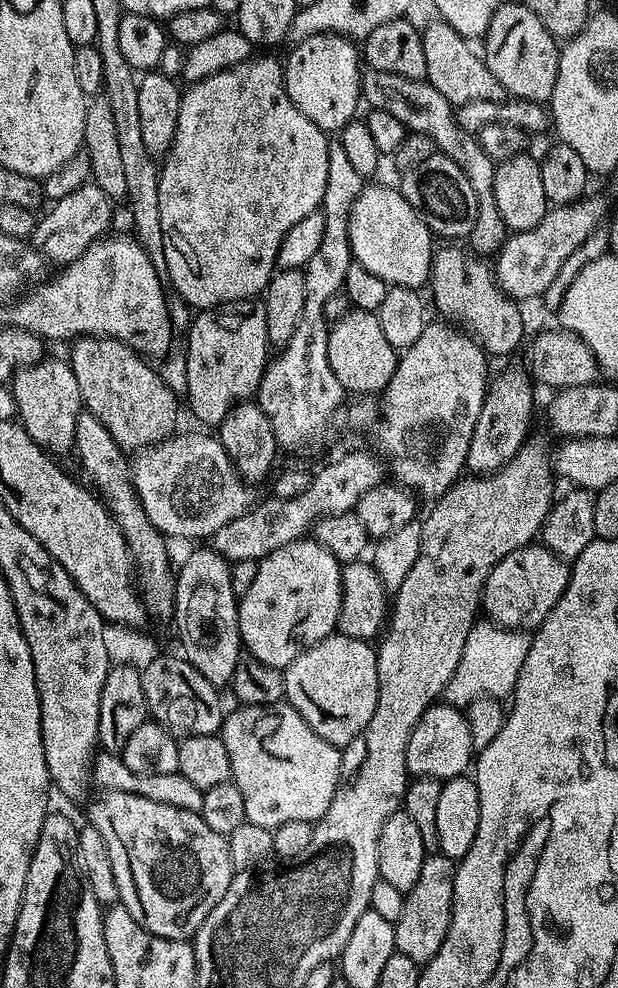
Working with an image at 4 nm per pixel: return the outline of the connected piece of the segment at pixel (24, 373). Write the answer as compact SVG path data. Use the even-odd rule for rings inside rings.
M45 358L28 368L20 368L13 374L10 387L16 403L18 423L26 430L26 434L30 434L33 442L49 454L71 453L76 447L74 426L78 426L82 401L74 370L67 359Z

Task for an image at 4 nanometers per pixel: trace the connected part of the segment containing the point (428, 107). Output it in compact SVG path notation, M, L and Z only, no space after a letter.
M365 67L360 74L360 94L363 103L369 109L377 108L386 110L386 114L394 114L402 126L406 126L409 132L426 134L436 144L439 155L450 158L470 178L470 186L474 186L478 198L478 218L474 222L474 230L470 237L471 251L481 257L488 258L499 253L506 239L506 229L502 222L502 214L498 212L498 202L494 202L494 174L496 165L486 150L476 140L476 133L462 130L456 121L456 108L426 78L415 80L414 78L402 78L402 74L386 74L386 70L374 70Z

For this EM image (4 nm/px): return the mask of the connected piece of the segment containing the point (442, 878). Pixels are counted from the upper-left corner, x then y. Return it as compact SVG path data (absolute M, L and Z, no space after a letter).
M425 855L422 870L418 874L418 882L414 882L412 889L403 897L404 905L400 908L400 917L395 917L396 950L406 954L406 958L410 958L418 965L429 964L438 954L438 950L442 950L442 942L446 942L448 927L452 925L452 903L454 902L454 882L456 881L457 867L457 861L445 856Z

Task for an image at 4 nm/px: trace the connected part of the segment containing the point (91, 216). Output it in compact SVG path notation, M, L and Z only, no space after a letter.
M83 184L74 190L74 194L66 194L66 198L55 201L51 207L45 216L37 219L30 243L45 261L52 263L53 260L56 266L73 264L94 241L101 239L111 229L108 227L112 224L114 204L97 184Z

